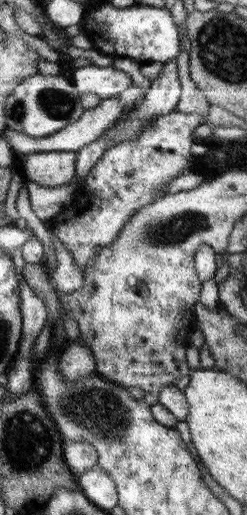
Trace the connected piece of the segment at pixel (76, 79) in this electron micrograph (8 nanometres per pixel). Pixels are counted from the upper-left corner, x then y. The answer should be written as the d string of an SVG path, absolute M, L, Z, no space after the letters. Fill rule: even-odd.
M95 64L75 68L72 82L79 93L96 93L101 99L115 97L131 86L129 74L113 65L100 67Z

